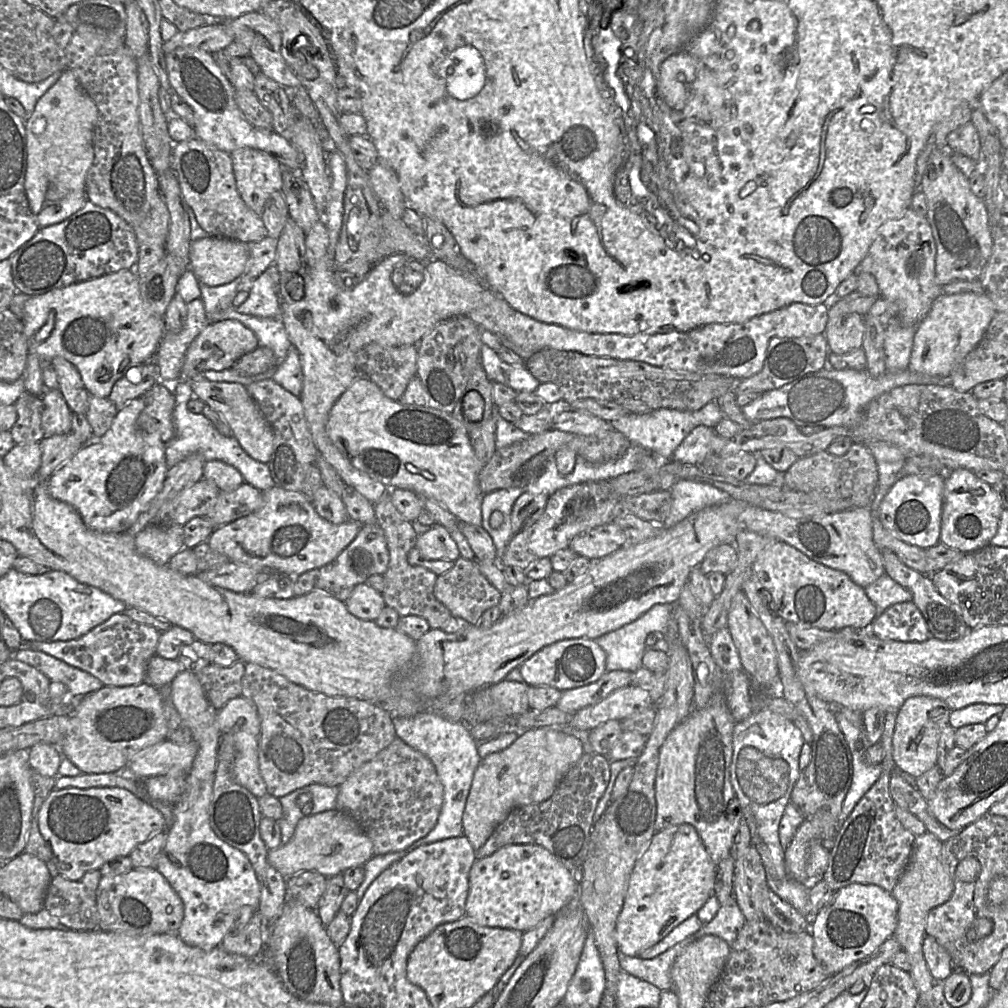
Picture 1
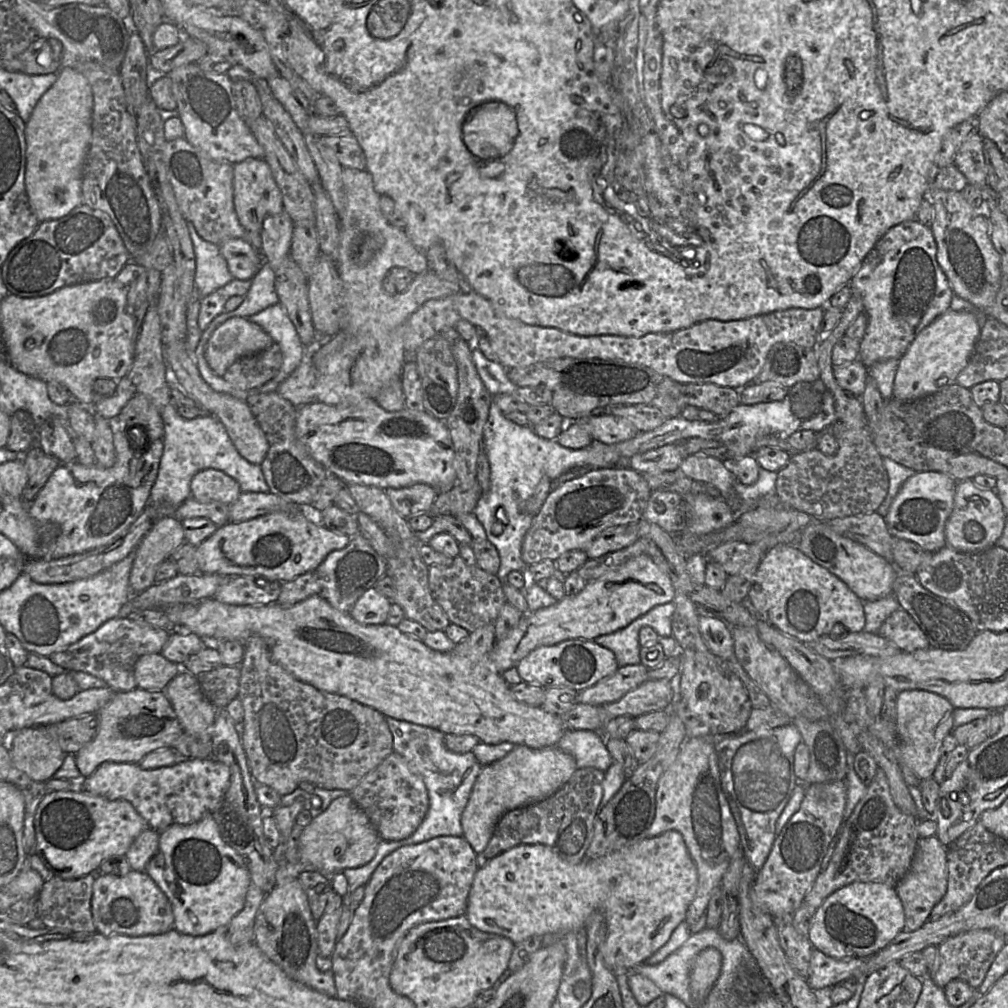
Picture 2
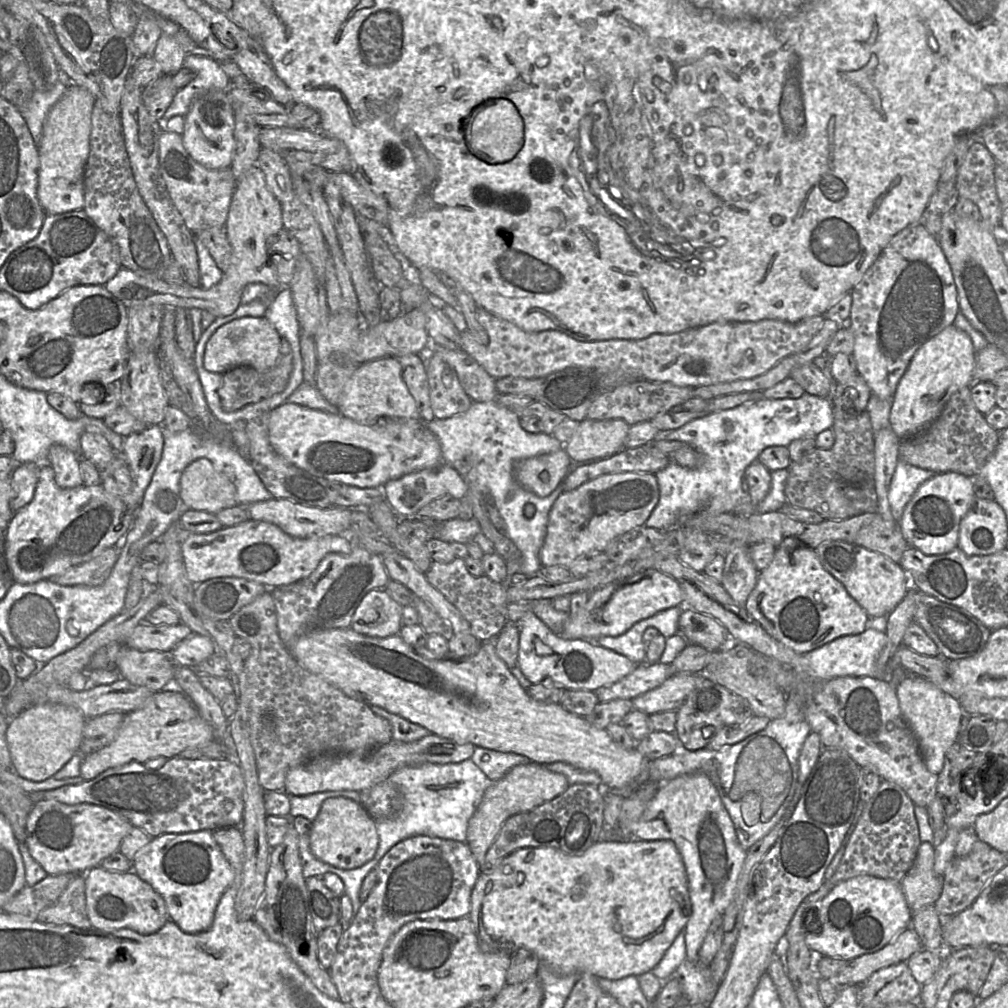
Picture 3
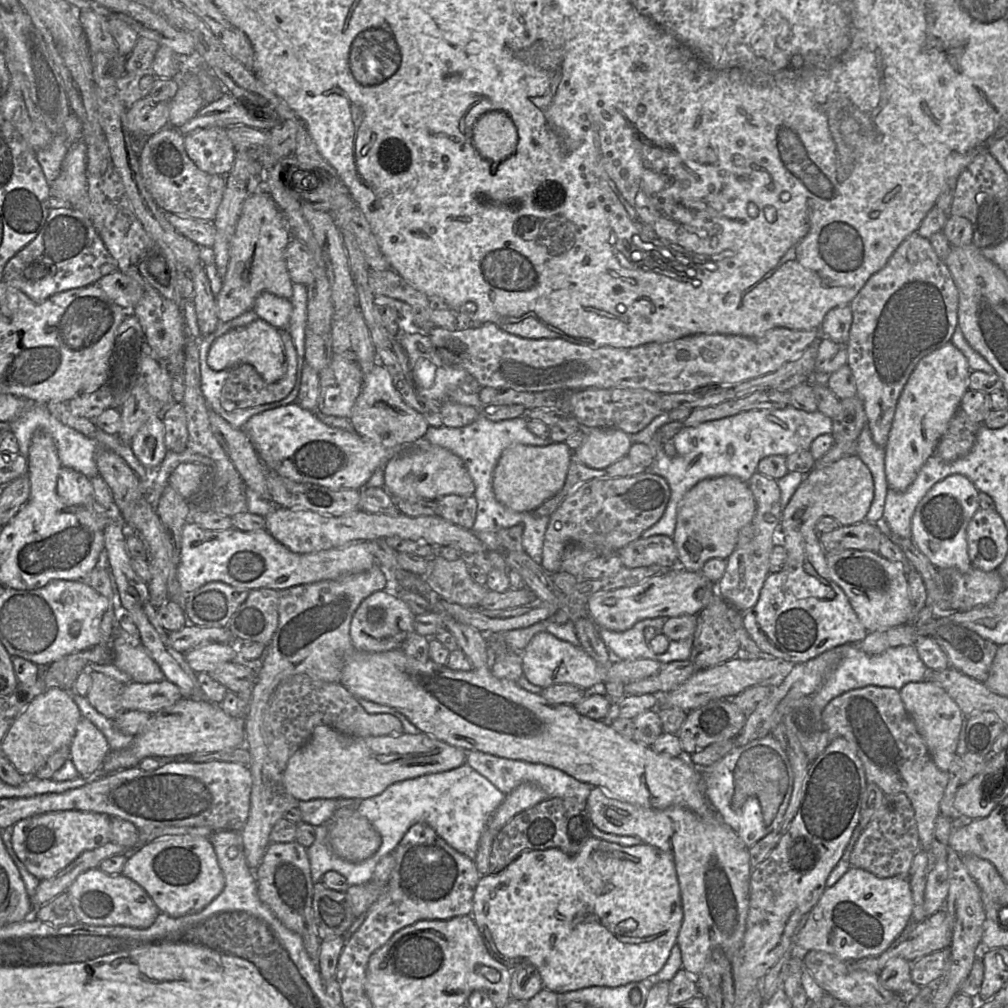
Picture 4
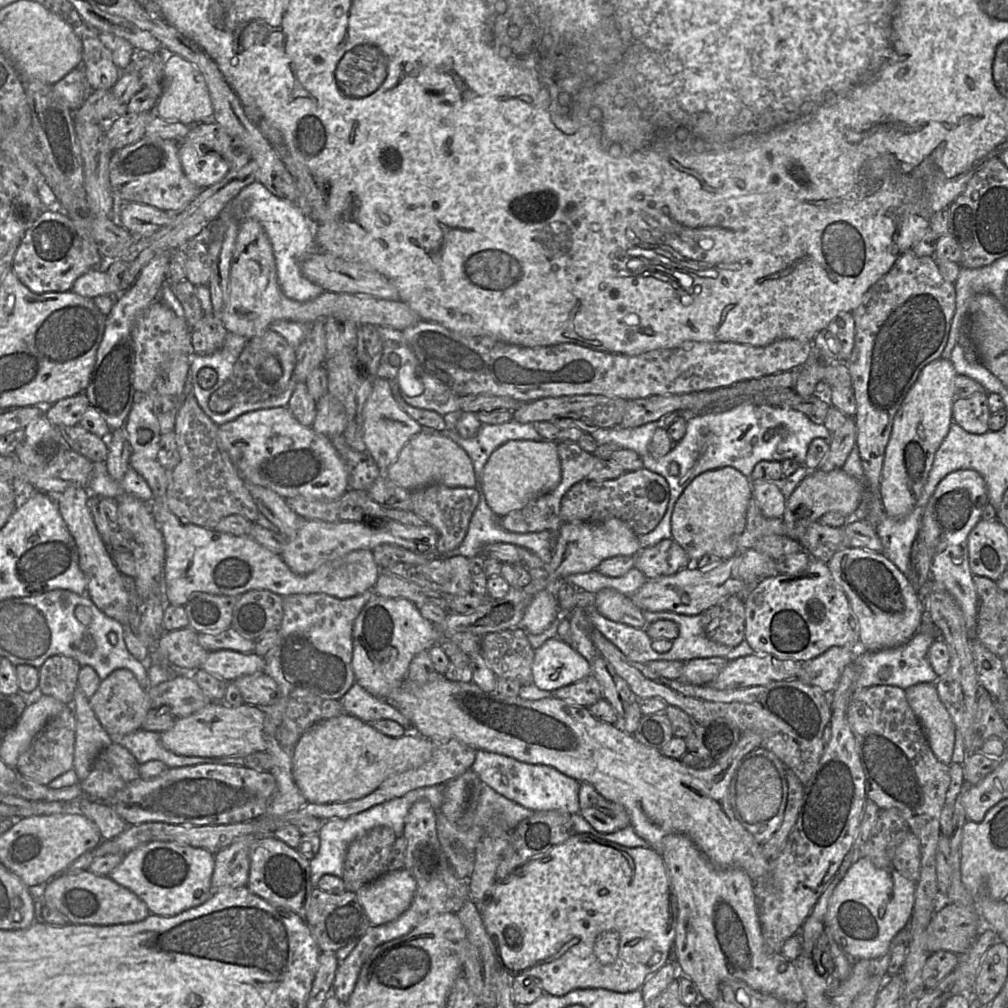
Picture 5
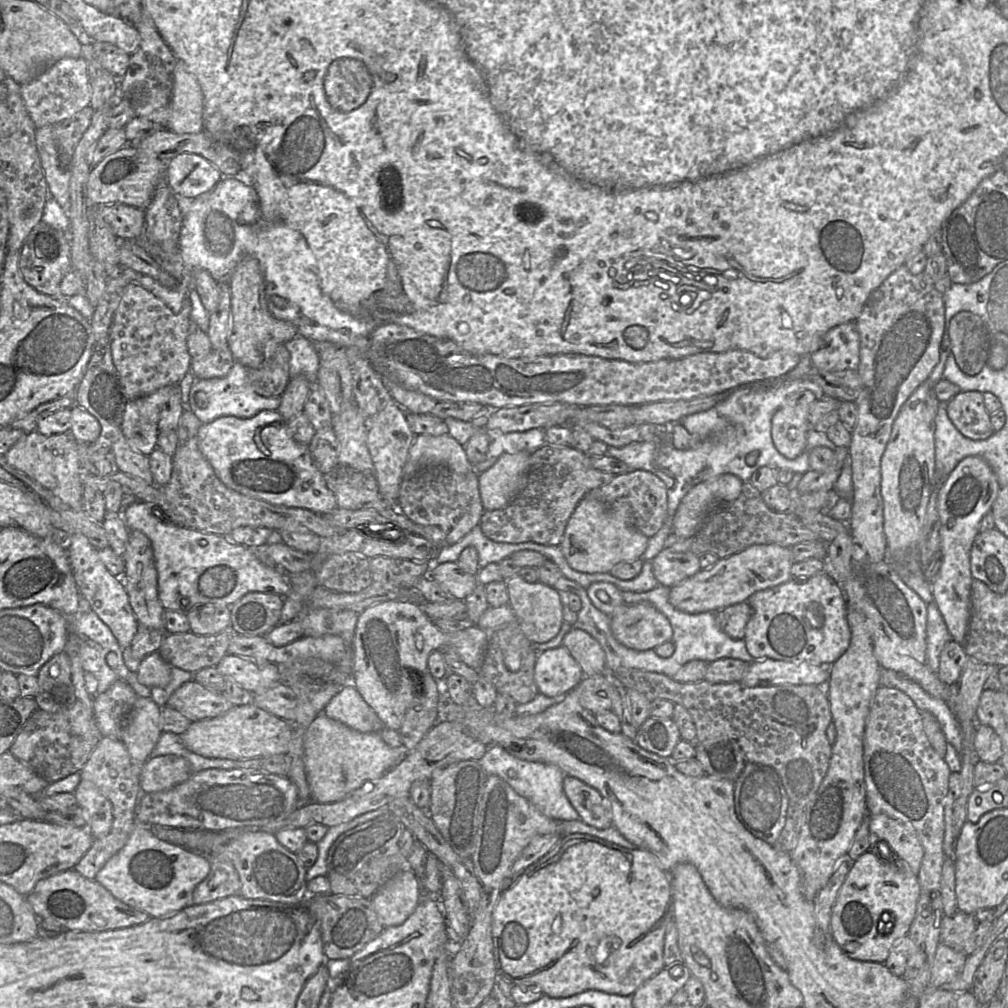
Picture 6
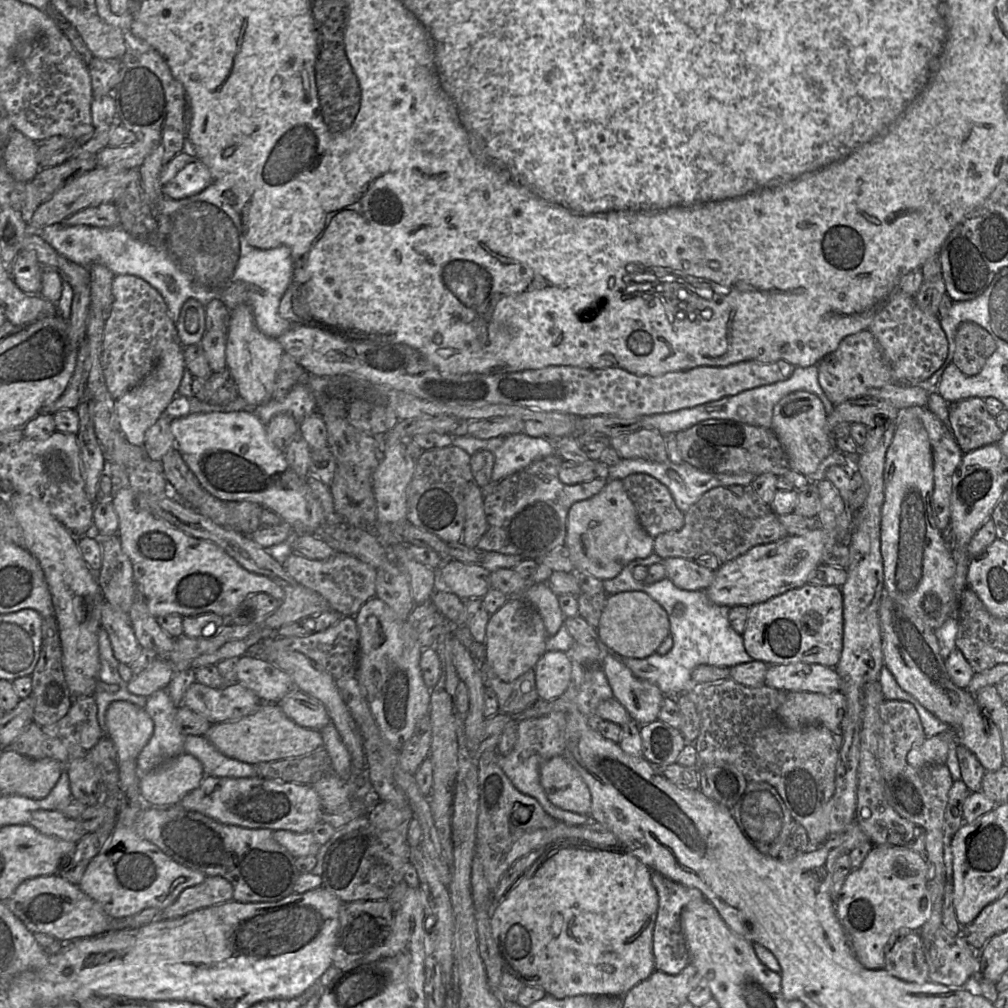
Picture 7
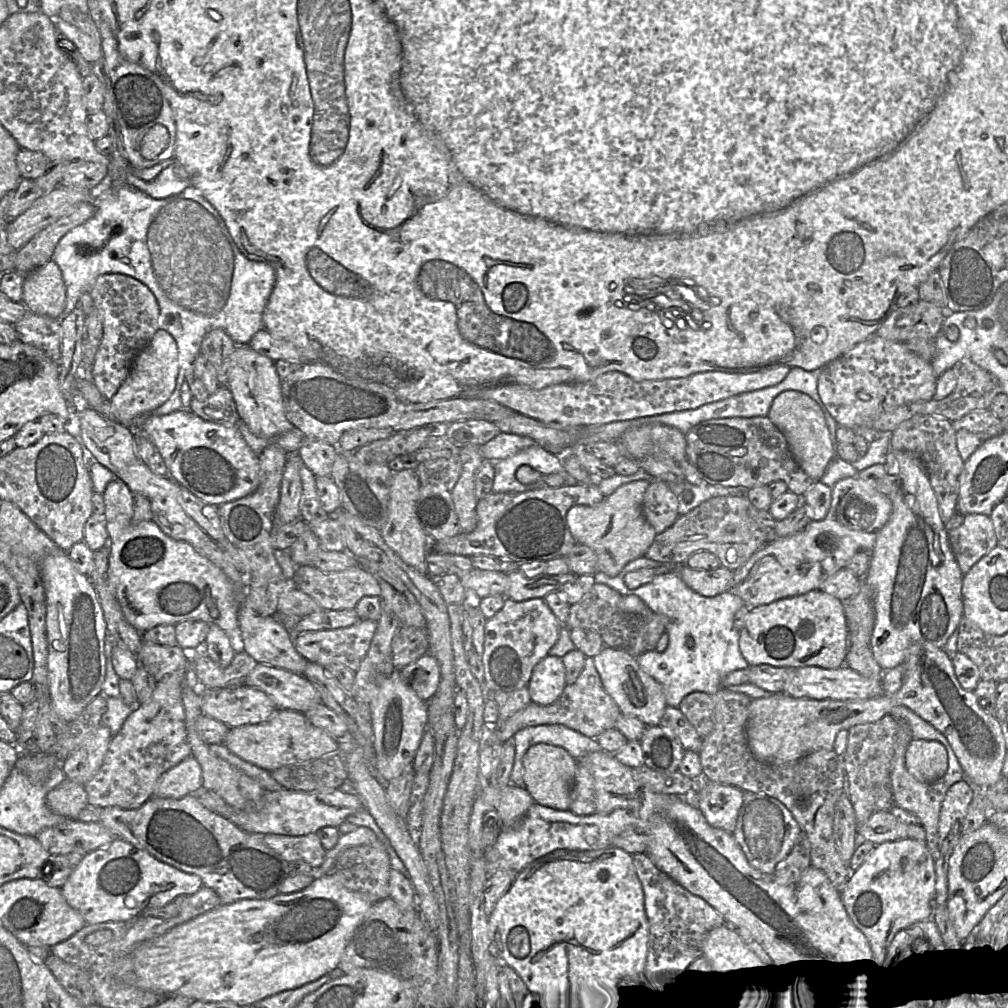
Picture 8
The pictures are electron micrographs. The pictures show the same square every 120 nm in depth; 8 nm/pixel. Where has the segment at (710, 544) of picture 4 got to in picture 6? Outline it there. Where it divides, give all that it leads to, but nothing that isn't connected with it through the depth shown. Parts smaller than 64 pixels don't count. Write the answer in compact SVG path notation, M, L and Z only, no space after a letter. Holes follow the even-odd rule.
M726 473L693 486L681 499L672 519L672 532L682 538L693 536L709 511L717 504L735 500L743 481Z

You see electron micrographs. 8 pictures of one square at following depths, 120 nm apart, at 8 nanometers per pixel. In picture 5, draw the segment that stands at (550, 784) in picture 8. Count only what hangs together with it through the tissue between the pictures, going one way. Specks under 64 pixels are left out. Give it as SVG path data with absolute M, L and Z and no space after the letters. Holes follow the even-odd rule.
M580 783L579 814L598 832L610 834L630 826L625 808L603 798L595 788Z

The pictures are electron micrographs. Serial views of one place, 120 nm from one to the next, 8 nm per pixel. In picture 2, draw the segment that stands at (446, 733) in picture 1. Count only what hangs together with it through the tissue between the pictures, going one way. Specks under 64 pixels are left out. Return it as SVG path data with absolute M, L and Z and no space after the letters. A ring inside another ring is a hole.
M389 716L385 718L393 736L393 751L401 755L410 769L422 778L428 792L429 808L419 827L409 837L398 841L381 839L377 852L370 862L341 871L348 881L348 895L358 887L365 886L380 862L396 849L422 843L438 836L462 836L461 816L482 768L472 751L455 753L448 750L444 743L443 732Z

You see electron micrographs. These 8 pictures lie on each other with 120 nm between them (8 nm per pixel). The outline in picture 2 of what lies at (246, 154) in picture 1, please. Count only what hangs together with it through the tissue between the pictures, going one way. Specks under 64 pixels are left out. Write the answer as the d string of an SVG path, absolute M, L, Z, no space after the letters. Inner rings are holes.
M247 158L235 163L233 178L233 202L240 224L246 231L247 240L256 250L261 250L261 229L264 219L283 211L282 195L270 166L263 158Z

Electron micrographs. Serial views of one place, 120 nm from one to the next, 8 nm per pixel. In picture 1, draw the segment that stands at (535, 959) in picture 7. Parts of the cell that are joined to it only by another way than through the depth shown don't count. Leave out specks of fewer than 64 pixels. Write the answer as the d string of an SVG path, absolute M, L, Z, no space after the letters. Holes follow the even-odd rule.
M683 823L656 831L629 878L615 929L619 952L639 956L696 914L713 895L715 877L716 865L694 826ZM509 844L490 856L476 859L469 872L466 915L487 927L522 931L558 913L578 895L575 873L546 848L536 844Z

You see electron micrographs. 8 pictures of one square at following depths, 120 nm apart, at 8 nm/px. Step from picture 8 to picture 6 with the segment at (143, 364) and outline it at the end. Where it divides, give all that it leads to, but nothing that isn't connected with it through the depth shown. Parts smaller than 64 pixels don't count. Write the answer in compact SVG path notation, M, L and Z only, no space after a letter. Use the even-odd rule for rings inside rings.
M174 385L134 400L129 400L123 414L123 435L138 452L149 456L157 448L160 411L173 392Z

